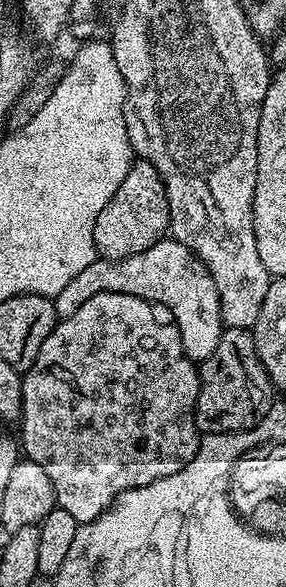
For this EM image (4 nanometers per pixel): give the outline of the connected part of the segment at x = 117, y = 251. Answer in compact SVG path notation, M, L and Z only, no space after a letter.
M133 161L130 172L126 172L126 180L122 180L122 184L118 184L118 192L114 192L110 204L106 204L106 208L102 208L102 212L98 212L98 220L94 224L94 244L97 255L109 262L138 256L138 252L146 252L146 248L161 241L168 229L168 201L164 185L158 176L158 168L154 168L154 164L149 162Z

